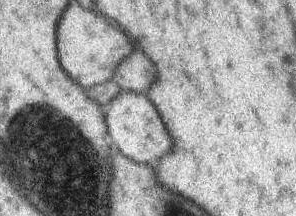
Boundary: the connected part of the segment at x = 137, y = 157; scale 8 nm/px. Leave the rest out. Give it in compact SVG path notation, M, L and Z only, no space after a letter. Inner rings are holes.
M122 90L117 97L113 97L108 105L103 107L105 125L107 131L113 140L115 149L129 157L135 163L145 163L152 167L165 155L173 149L173 141L169 133L165 131L165 125L153 107L153 103L145 93L135 93L133 91Z

